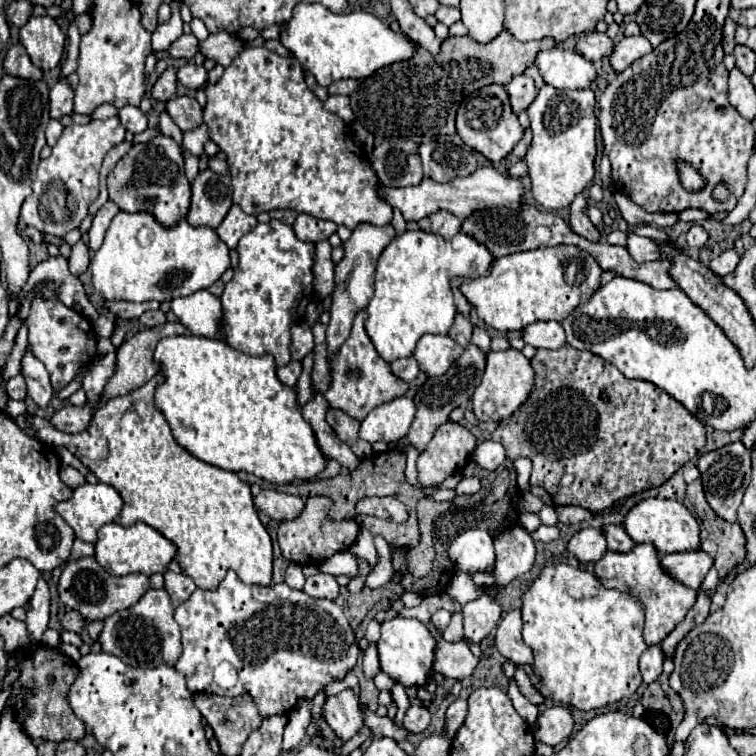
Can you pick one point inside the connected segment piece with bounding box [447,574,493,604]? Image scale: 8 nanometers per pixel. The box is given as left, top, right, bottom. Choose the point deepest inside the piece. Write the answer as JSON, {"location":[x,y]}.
{"location":[461,587]}

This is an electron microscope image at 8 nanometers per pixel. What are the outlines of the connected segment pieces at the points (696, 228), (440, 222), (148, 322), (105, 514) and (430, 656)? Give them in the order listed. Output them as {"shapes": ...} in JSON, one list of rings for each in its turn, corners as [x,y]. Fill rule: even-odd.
{"shapes":[[[[693,224],[691,228],[689,228],[689,232],[687,232],[687,244],[691,246],[691,248],[701,248],[701,246],[705,246],[705,242],[707,242],[707,232],[705,232],[705,228],[701,226],[701,224]]],[[[439,210],[439,212],[433,212],[425,218],[421,218],[419,228],[425,232],[431,232],[431,234],[439,234],[445,240],[451,240],[459,232],[461,220],[447,210]]],[[[151,310],[151,312],[143,312],[143,314],[139,316],[139,322],[141,322],[143,326],[147,326],[147,328],[153,328],[153,326],[157,326],[157,324],[165,324],[167,318],[165,318],[165,314],[163,314],[161,310]]],[[[83,484],[73,490],[71,500],[55,506],[55,512],[75,530],[75,536],[83,542],[97,542],[101,526],[117,520],[123,508],[119,492],[109,484]]],[[[395,618],[381,624],[381,638],[377,642],[381,670],[403,686],[425,686],[435,660],[435,638],[429,628],[413,618]]]]}

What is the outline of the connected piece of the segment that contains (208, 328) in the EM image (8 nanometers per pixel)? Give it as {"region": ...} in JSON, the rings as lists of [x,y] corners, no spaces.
{"region":[[[209,290],[173,298],[171,310],[191,334],[223,340],[223,306]]]}

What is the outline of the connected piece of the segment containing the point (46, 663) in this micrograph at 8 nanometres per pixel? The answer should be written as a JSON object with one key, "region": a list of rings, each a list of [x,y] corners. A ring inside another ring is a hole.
{"region":[[[39,644],[35,652],[29,652],[23,658],[17,658],[17,660],[9,658],[9,666],[15,666],[15,664],[19,664],[21,676],[13,684],[7,706],[15,708],[25,732],[31,738],[45,738],[53,742],[81,740],[85,736],[85,724],[73,714],[67,700],[67,692],[75,682],[75,678],[79,676],[77,664],[69,656],[59,654],[53,648],[43,644]],[[65,676],[67,676],[67,682],[65,682]]]}

